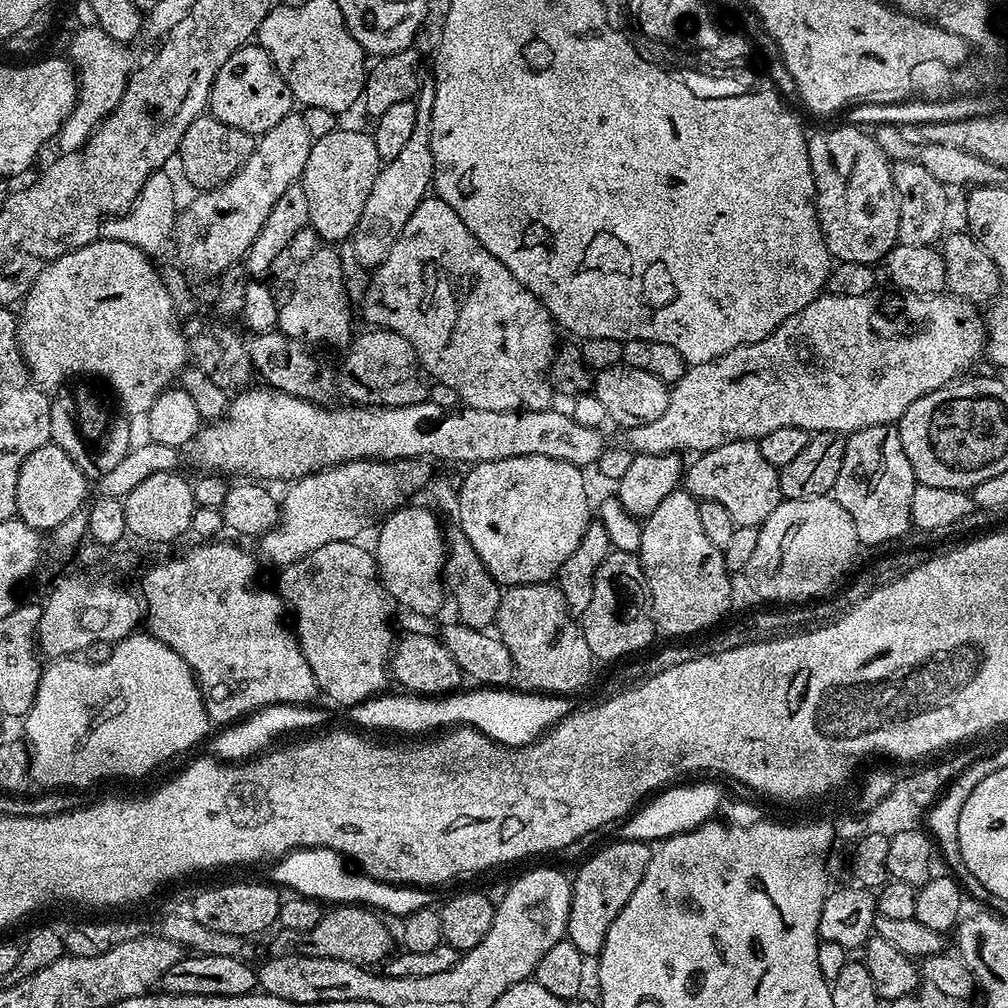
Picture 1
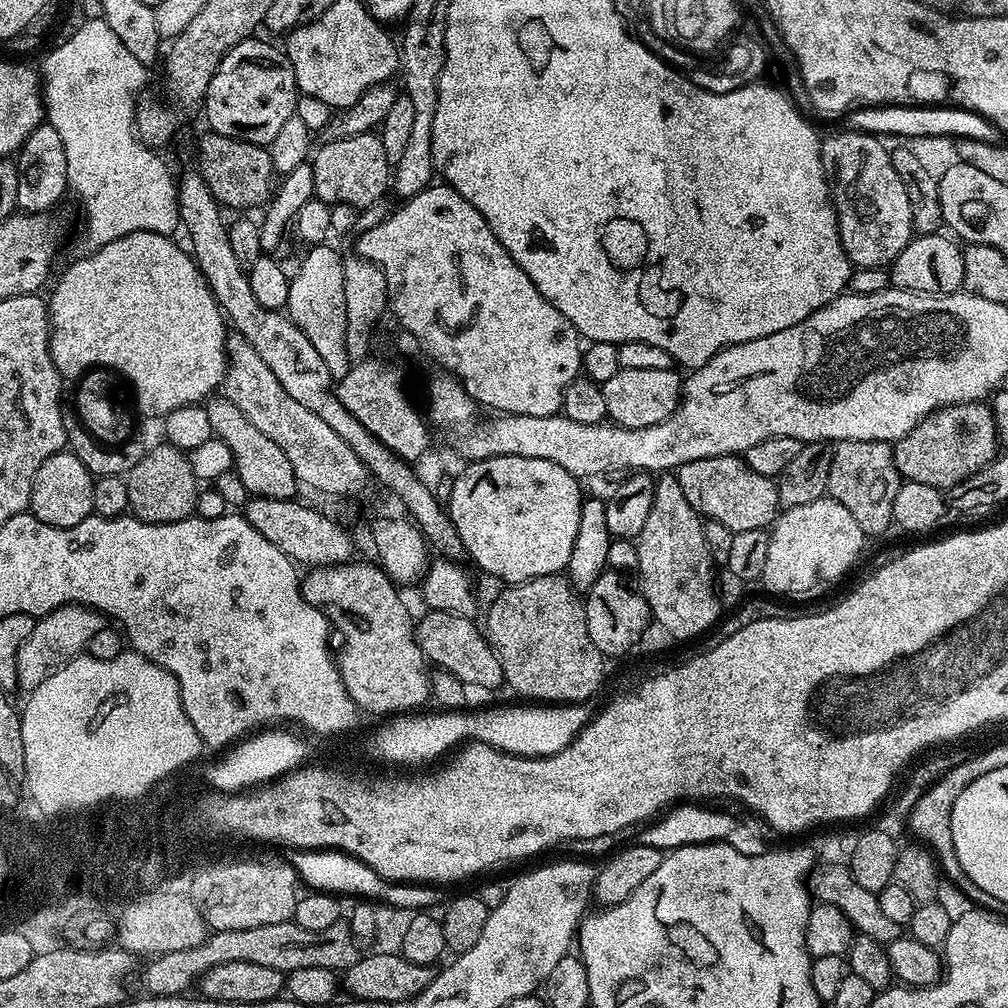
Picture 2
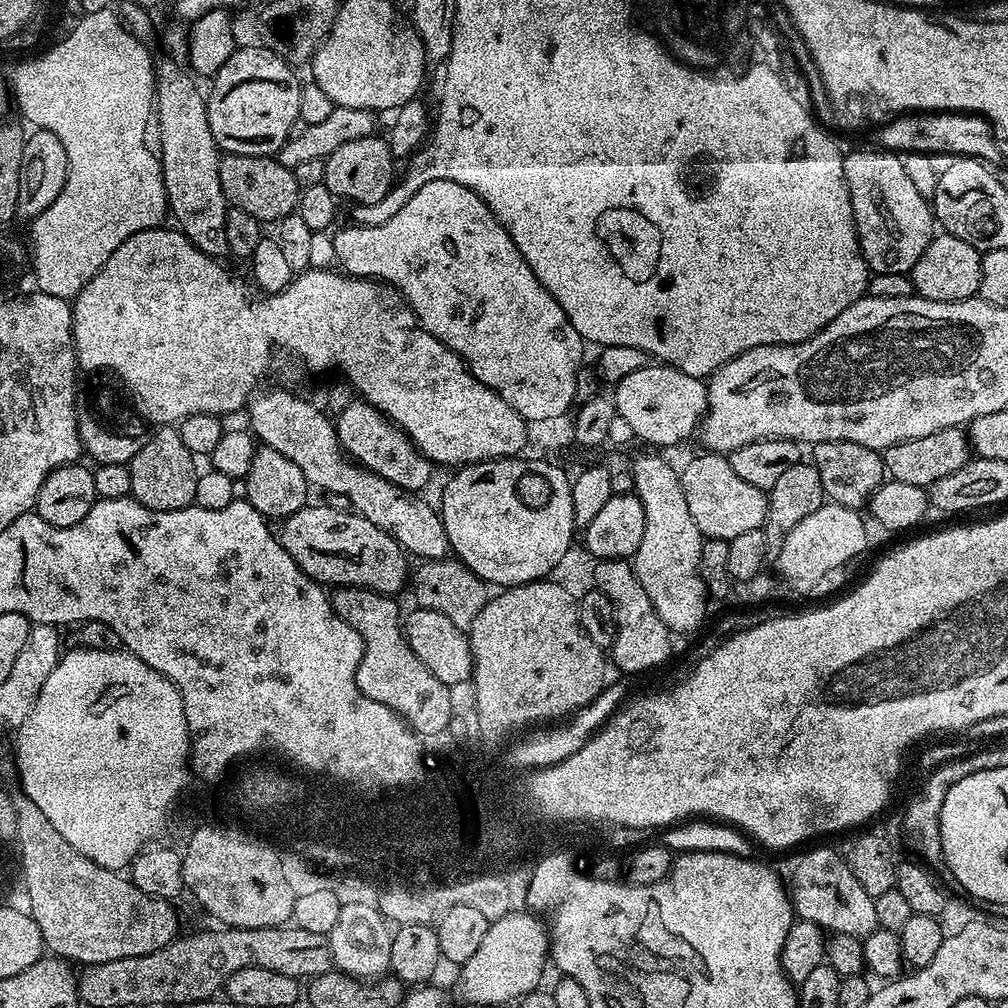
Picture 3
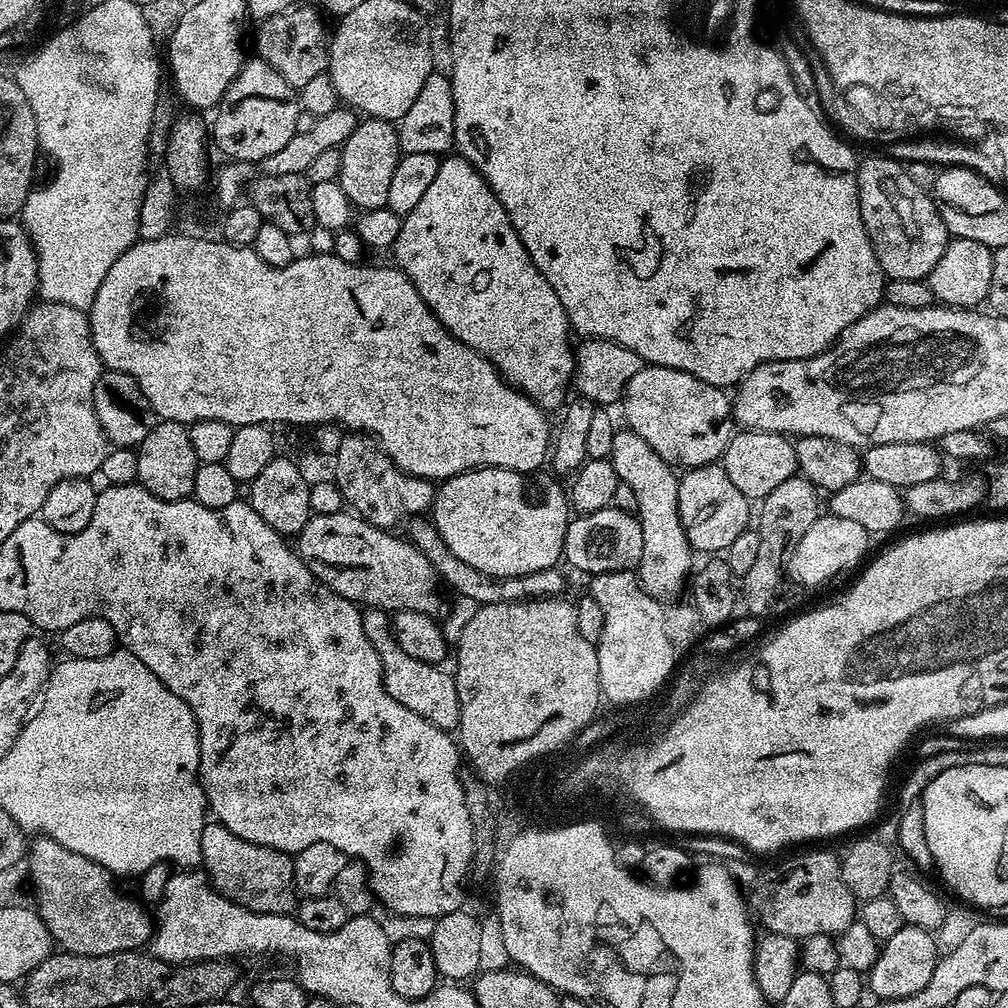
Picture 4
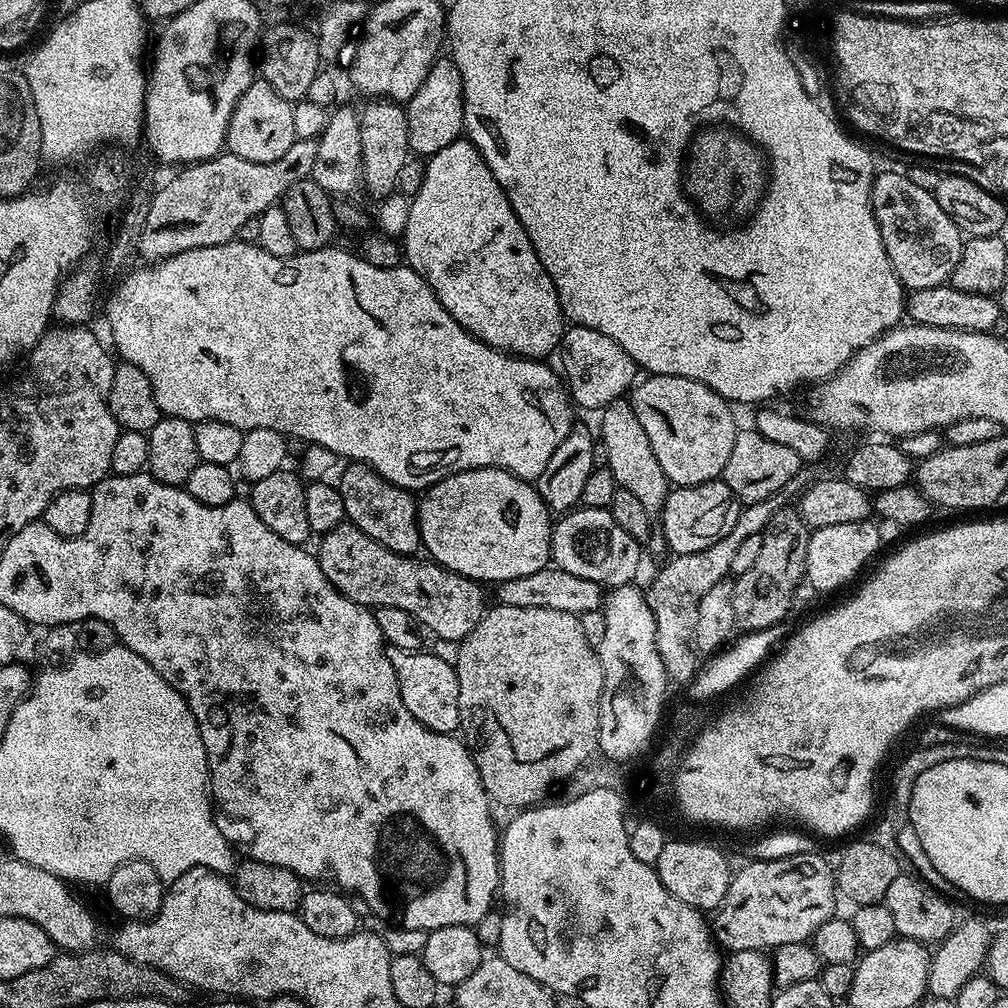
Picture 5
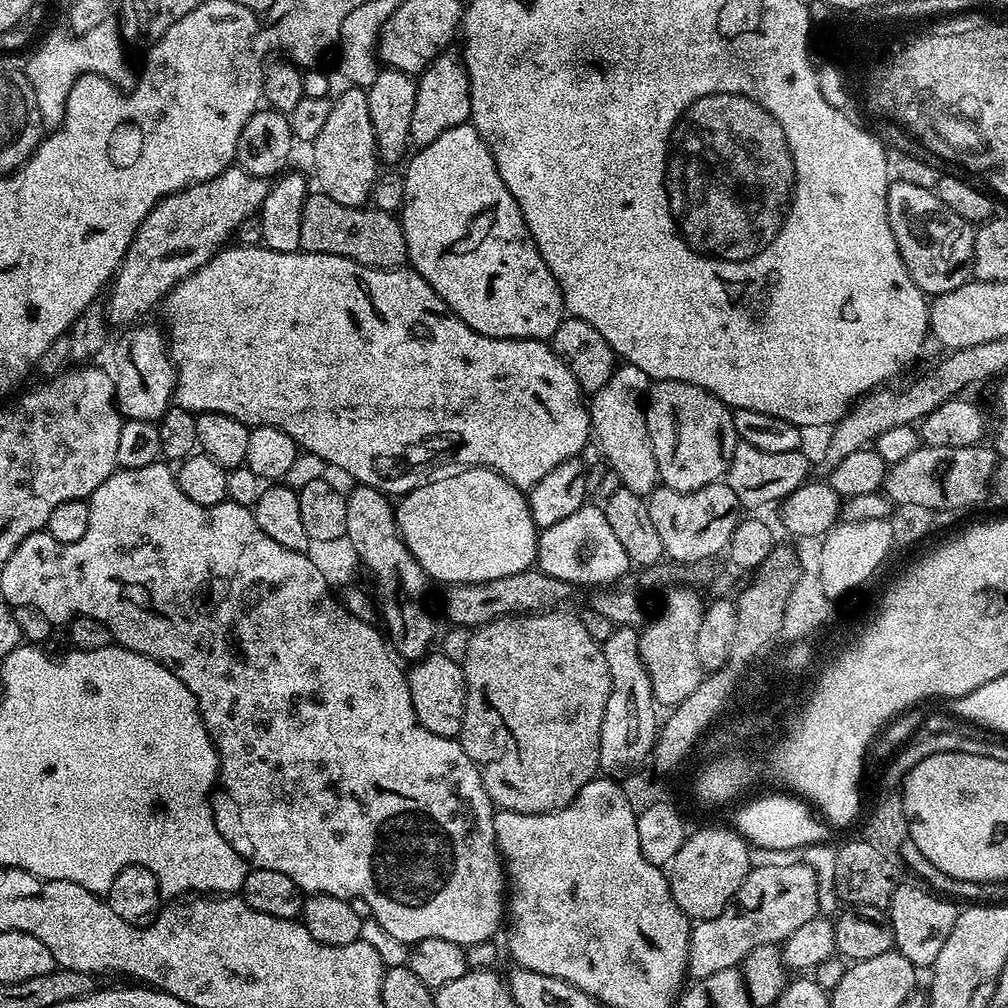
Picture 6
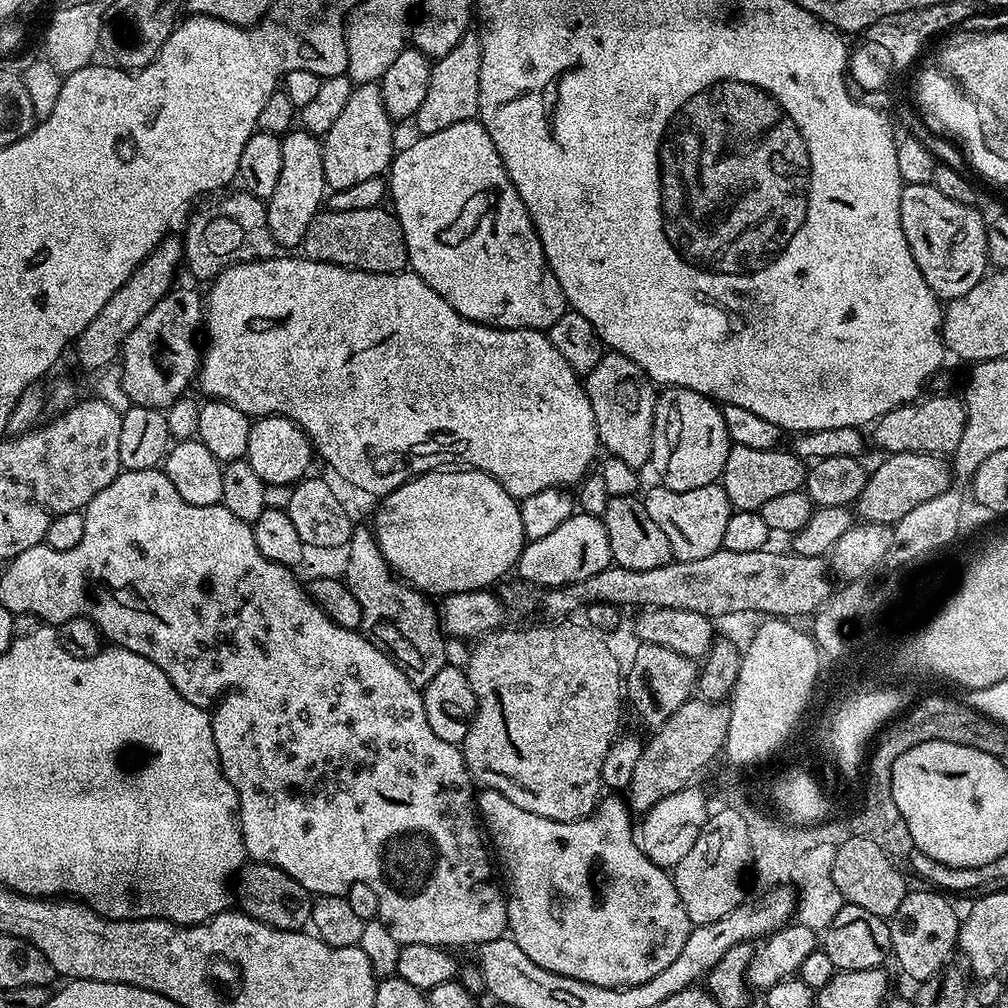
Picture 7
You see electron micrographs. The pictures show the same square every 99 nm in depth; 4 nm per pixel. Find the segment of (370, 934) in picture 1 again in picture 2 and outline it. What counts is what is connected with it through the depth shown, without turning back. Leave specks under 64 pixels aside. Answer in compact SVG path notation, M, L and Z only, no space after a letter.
M278 922L270 926L254 926L254 930L222 930L212 932L202 942L202 946L190 946L190 950L174 950L163 952L160 956L153 956L147 961L144 973L143 968L139 973L140 984L145 988L148 996L179 996L189 991L188 987L195 985L206 970L214 966L222 966L222 962L255 962L258 966L270 966L274 970L285 974L294 970L302 970L302 966L322 966L333 970L349 968L354 962L358 962L362 955L361 945L355 936L352 935L351 927L341 922L330 926L330 930L321 932L304 932L302 926L295 922Z

